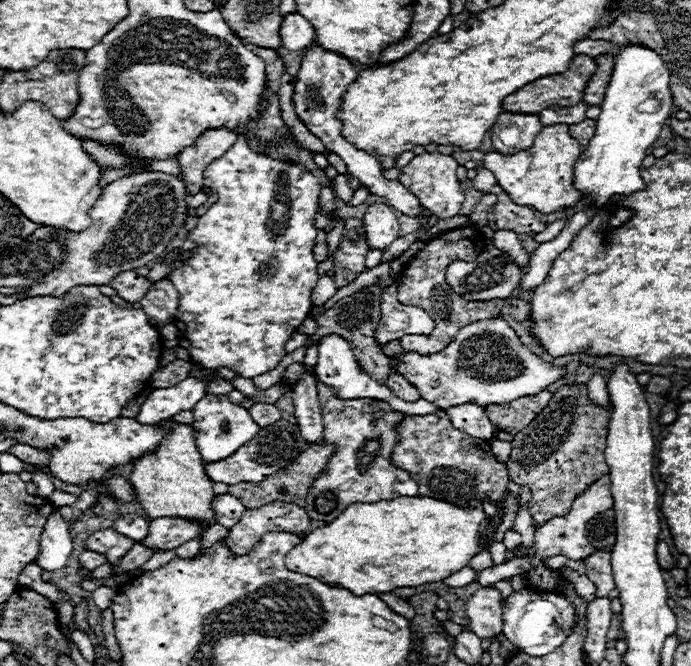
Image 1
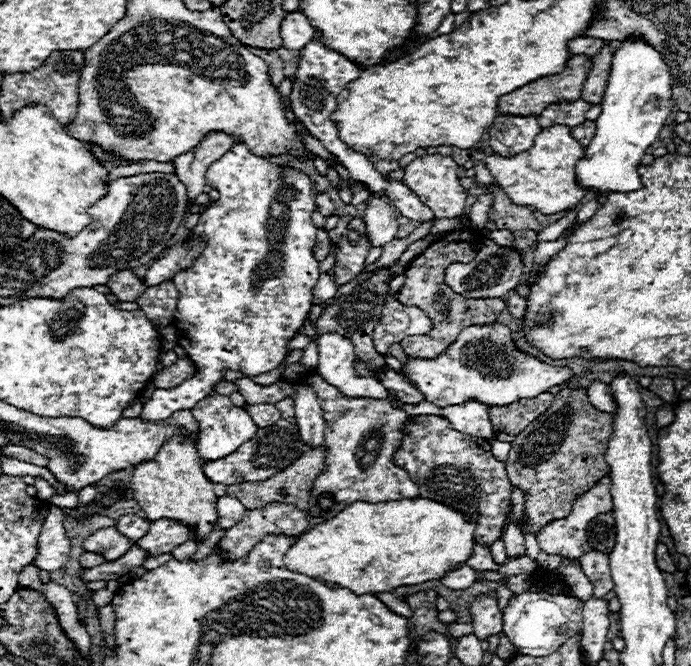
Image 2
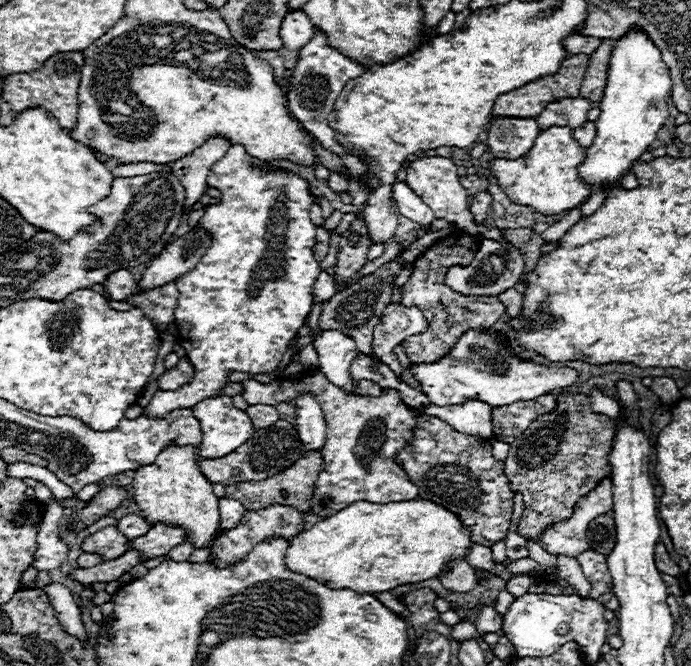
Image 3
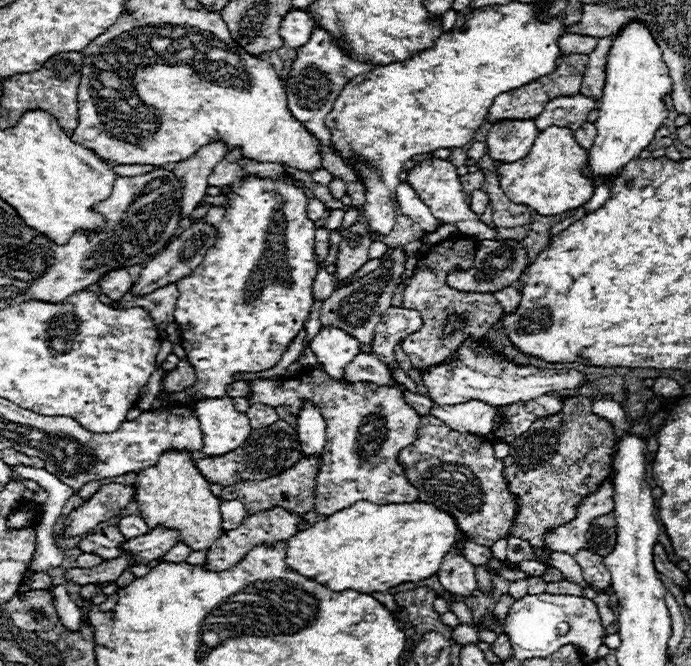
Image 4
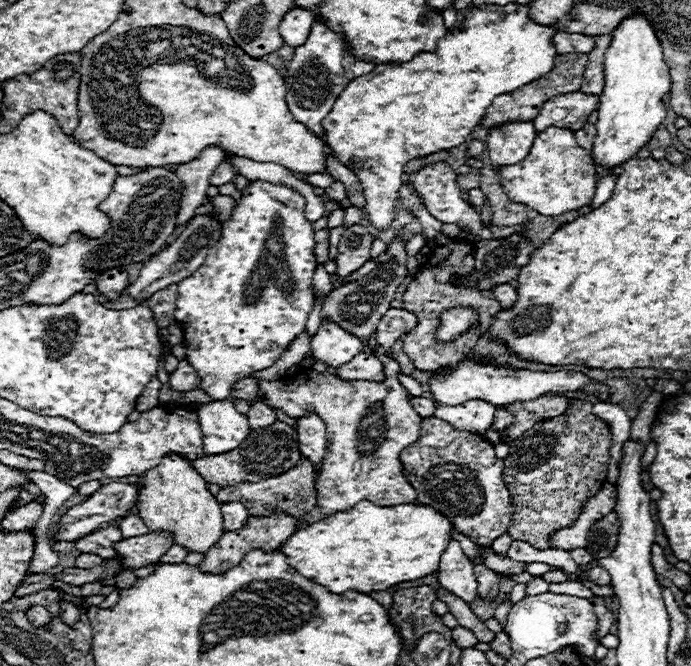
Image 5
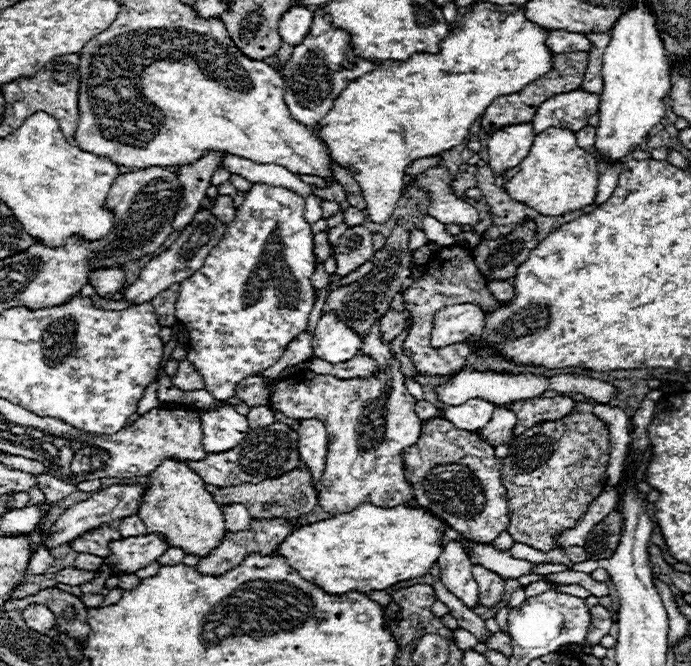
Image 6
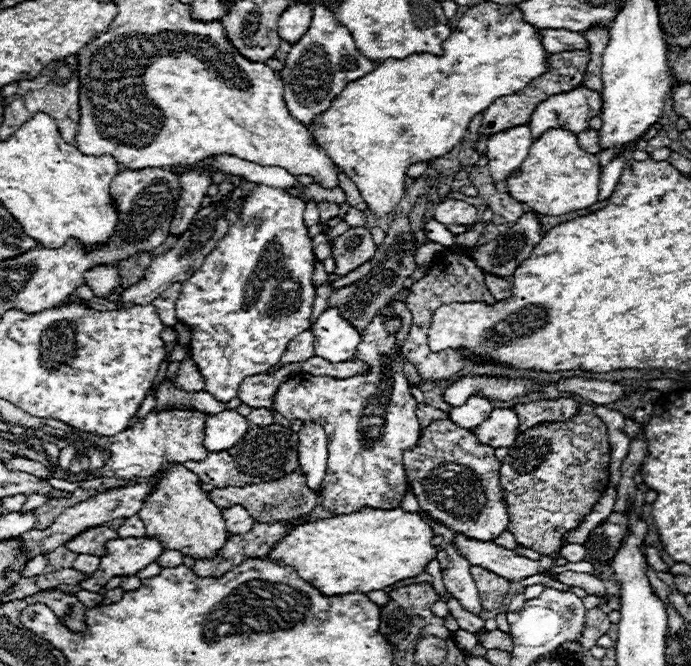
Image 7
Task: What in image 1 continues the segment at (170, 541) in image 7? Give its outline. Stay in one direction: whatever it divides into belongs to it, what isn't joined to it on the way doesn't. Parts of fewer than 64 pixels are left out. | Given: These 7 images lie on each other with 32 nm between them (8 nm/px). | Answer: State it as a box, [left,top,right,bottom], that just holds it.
[130,420,214,532]

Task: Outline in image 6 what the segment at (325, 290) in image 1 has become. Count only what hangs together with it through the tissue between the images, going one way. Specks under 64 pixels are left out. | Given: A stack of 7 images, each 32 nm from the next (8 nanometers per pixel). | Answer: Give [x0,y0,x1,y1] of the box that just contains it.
[312,262,330,290]

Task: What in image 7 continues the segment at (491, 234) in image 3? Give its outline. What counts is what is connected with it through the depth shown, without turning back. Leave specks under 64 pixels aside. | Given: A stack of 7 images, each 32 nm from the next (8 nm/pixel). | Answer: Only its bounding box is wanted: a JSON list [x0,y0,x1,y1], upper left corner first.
[432,198,478,226]

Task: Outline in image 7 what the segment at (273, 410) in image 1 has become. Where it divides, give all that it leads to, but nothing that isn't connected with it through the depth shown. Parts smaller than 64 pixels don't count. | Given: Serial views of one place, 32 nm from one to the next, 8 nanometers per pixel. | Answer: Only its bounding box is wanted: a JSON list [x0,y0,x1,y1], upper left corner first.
[248,408,274,428]

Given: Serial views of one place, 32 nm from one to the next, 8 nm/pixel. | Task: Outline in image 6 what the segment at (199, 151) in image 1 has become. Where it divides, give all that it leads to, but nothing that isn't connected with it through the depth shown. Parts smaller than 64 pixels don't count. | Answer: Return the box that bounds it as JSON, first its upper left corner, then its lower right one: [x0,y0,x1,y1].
[172,152,220,232]

